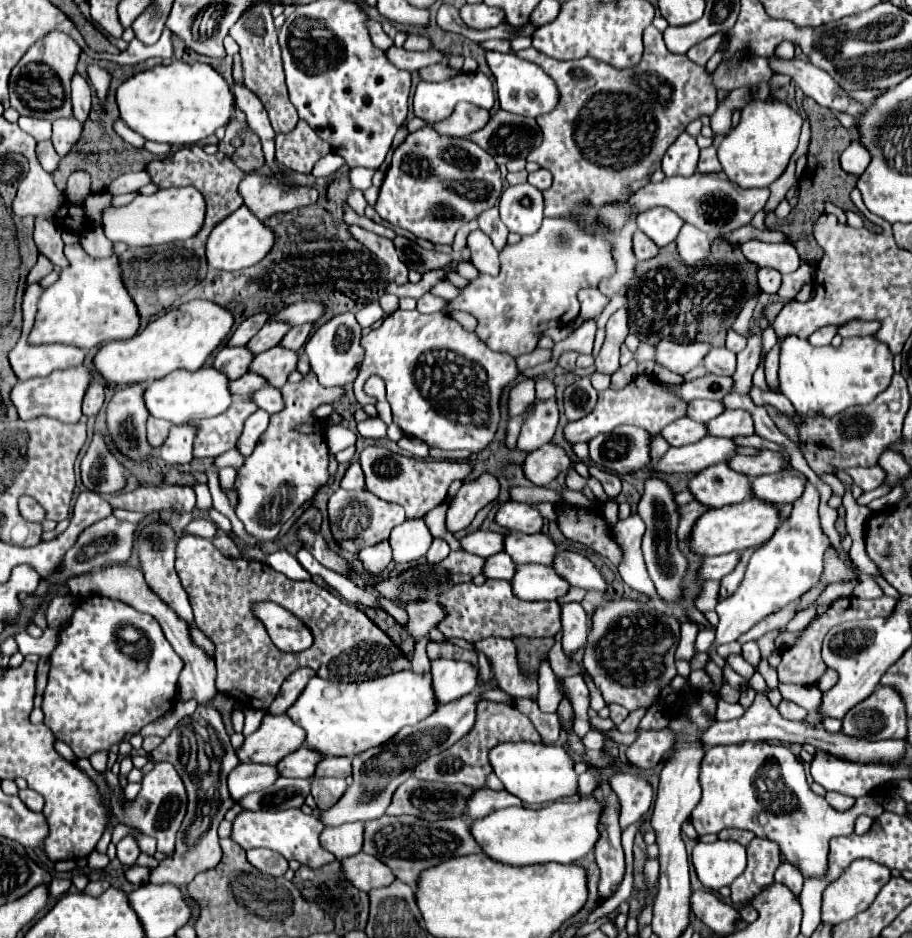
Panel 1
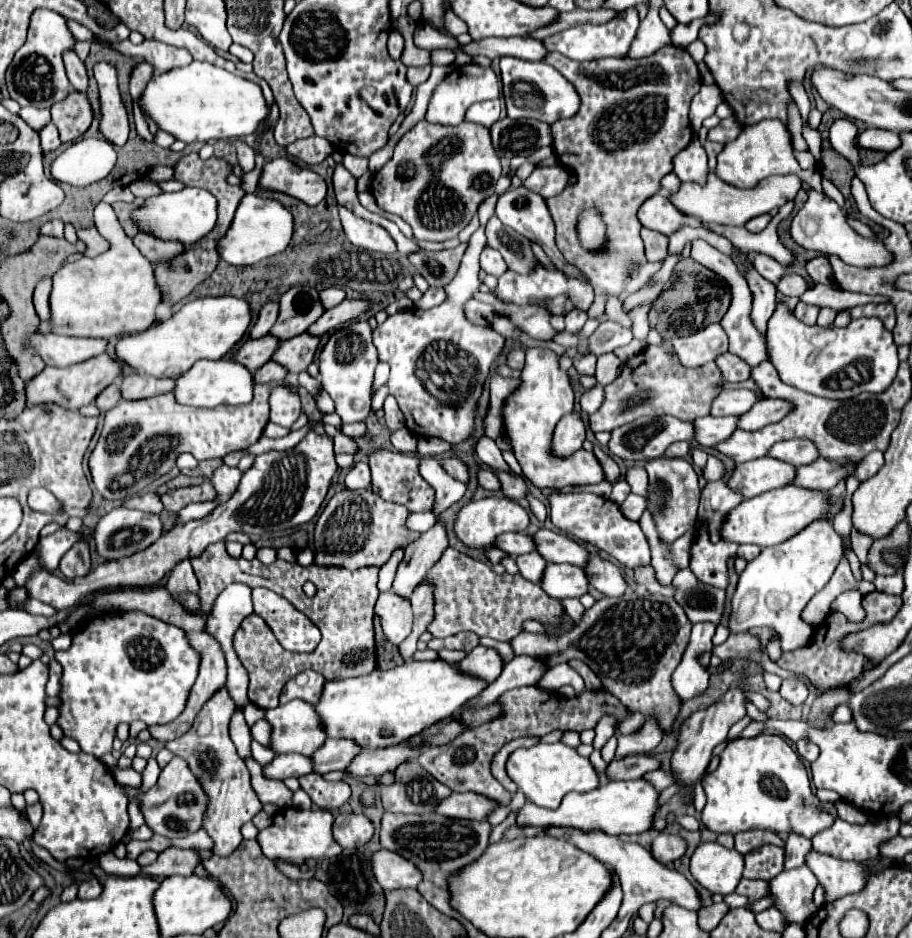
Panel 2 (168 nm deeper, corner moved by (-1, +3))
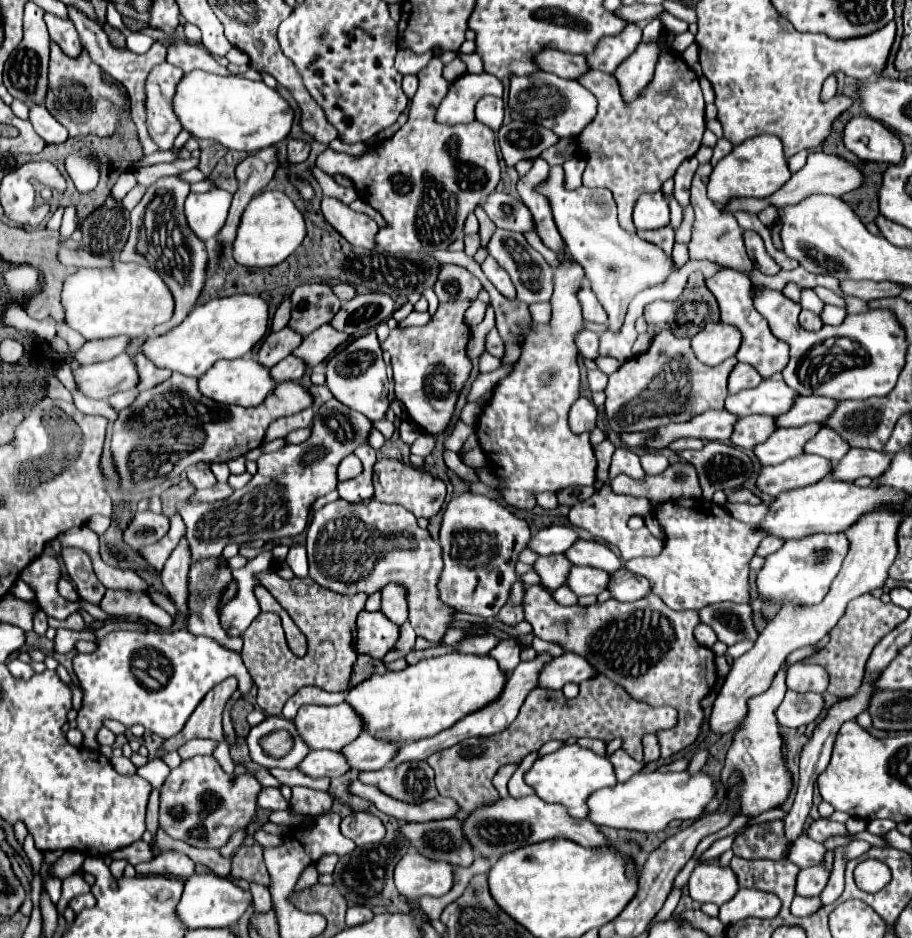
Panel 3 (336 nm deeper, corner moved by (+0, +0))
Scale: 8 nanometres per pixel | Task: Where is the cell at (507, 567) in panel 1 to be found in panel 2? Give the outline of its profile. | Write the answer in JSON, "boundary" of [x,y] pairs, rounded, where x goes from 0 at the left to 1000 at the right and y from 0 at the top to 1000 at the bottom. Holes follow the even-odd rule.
{"boundary":[[[579,590],[579,592],[568,592],[566,594],[566,602],[570,613],[575,613],[575,617],[583,619],[583,622],[592,622],[594,609],[599,604],[599,598],[590,592],[590,590]]]}

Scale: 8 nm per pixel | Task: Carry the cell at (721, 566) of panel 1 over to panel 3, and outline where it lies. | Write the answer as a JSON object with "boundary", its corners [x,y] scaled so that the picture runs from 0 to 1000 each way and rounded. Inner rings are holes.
{"boundary":[[[839,574],[839,576],[834,578],[834,582],[832,582],[830,591],[832,591],[832,593],[843,593],[843,591],[852,588],[859,580],[861,580],[861,578],[859,578],[859,574]]]}

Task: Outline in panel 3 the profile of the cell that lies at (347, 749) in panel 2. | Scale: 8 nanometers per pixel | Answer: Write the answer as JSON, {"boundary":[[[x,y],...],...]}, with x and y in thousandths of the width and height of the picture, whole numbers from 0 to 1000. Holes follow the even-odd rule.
{"boundary":[[[398,780],[389,791],[376,797],[376,804],[380,806],[385,819],[398,823],[398,821],[418,821],[427,817],[435,800],[438,800],[438,793],[409,787],[407,783]]]}

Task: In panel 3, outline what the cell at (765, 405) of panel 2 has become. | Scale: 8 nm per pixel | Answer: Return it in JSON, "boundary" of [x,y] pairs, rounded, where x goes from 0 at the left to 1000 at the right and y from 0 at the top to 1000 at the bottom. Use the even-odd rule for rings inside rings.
{"boundary":[[[876,422],[870,431],[870,435],[852,443],[854,454],[880,454],[887,450],[905,450],[913,439],[920,426],[916,424],[902,424],[902,422]]]}

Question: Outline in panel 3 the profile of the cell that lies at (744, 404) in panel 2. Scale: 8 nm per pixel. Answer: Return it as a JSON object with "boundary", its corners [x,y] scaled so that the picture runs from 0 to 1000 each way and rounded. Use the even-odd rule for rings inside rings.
{"boundary":[[[841,403],[830,414],[802,420],[795,426],[795,435],[804,441],[810,441],[813,446],[821,441],[856,443],[863,437],[867,437],[874,422],[876,420],[872,420],[872,416],[867,416],[859,405]]]}

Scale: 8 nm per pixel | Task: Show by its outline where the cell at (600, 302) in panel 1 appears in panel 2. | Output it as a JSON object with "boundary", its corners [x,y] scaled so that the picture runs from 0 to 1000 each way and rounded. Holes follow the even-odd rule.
{"boundary":[[[575,197],[564,199],[564,201],[557,201],[553,208],[546,210],[544,229],[546,229],[546,233],[548,233],[553,240],[561,242],[564,246],[568,246],[570,251],[575,251],[577,255],[588,257],[590,261],[594,261],[594,265],[599,268],[599,272],[607,278],[607,283],[610,283],[612,287],[616,287],[621,293],[625,293],[625,295],[636,297],[638,302],[643,302],[643,295],[640,295],[632,285],[627,285],[625,280],[621,280],[621,278],[616,276],[616,272],[614,272],[610,259],[607,259],[607,238],[605,238],[605,231],[603,231],[603,227],[601,227],[599,212],[596,212],[594,208],[588,208],[588,204],[579,204]]]}

